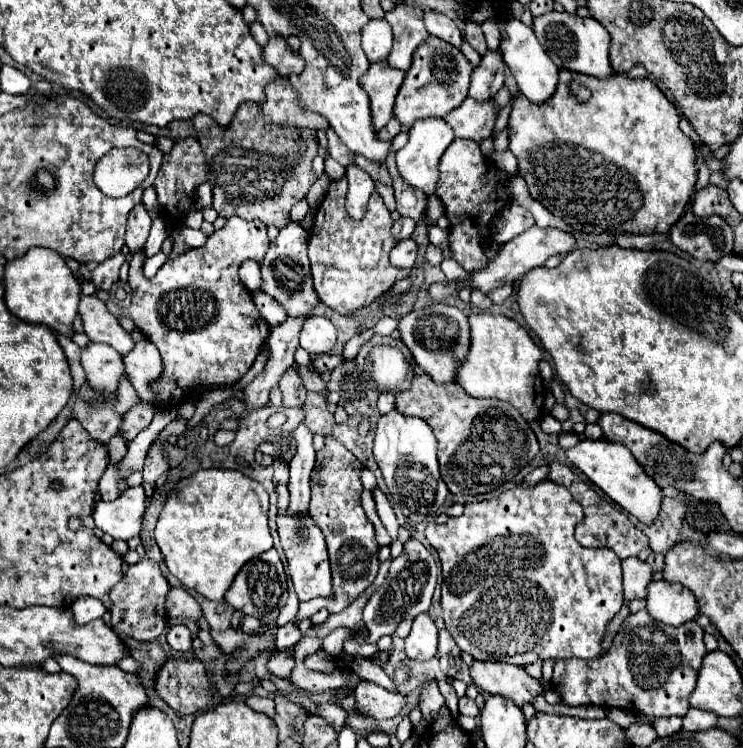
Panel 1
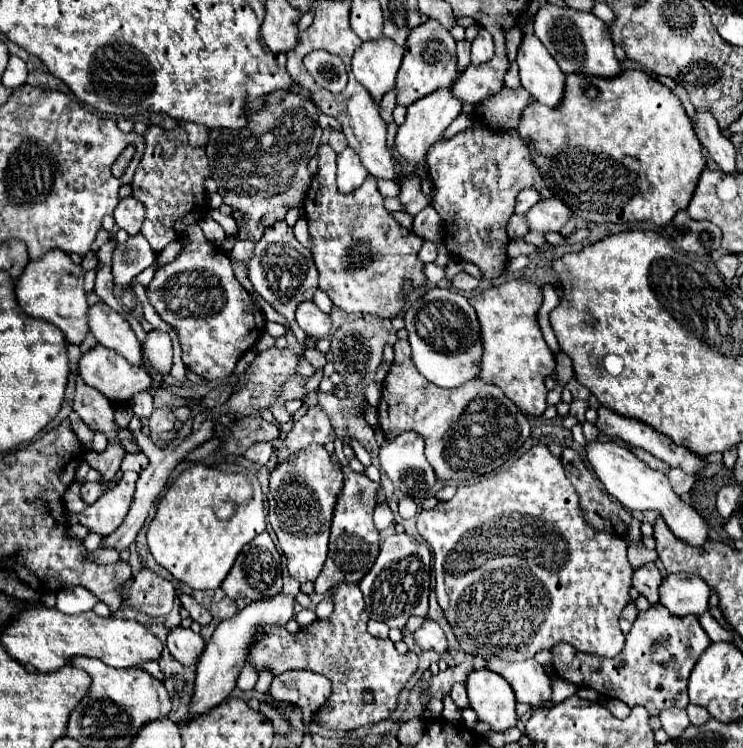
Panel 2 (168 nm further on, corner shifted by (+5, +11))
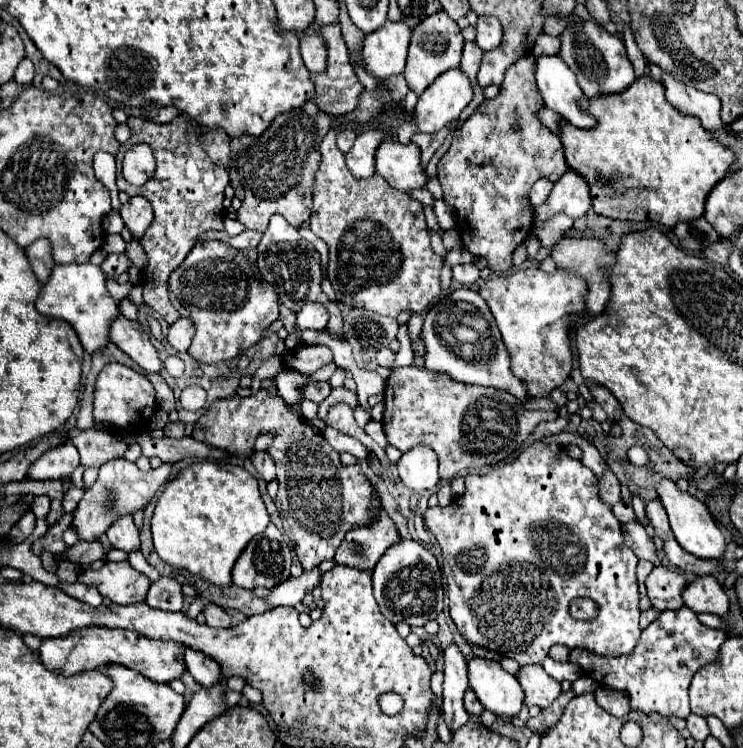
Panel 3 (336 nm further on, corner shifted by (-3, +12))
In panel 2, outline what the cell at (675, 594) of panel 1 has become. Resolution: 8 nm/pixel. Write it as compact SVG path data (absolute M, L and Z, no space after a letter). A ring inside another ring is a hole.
M691 573L667 575L659 587L659 603L677 617L705 613L709 607L709 595L711 587Z

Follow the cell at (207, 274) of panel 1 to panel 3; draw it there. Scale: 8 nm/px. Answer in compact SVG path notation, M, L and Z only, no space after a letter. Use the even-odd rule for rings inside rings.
M225 242L195 244L185 262L169 278L171 304L195 326L189 354L199 364L221 364L239 358L279 318L275 290L267 282L259 286L251 278L245 260L255 260L255 250L241 252Z

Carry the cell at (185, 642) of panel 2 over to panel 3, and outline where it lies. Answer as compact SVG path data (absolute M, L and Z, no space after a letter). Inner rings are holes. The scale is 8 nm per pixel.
M185 646L185 664L187 664L187 670L191 672L191 676L201 686L213 686L219 682L221 666L215 660L211 660L211 656Z

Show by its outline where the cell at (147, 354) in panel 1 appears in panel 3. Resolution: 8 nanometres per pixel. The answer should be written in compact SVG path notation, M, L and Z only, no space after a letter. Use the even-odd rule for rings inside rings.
M179 318L175 324L169 326L167 342L169 342L169 346L173 346L177 352L187 352L193 334L195 334L195 328L193 328L191 320Z

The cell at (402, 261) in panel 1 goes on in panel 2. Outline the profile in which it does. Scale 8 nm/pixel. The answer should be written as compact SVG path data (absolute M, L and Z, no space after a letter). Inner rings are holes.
M427 205L423 211L415 215L413 225L415 225L413 233L423 237L425 241L437 241L443 237L443 221L431 205Z

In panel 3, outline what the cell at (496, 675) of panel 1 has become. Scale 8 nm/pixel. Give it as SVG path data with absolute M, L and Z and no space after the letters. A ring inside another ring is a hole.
M541 664L533 666L521 666L519 672L515 674L519 680L523 692L525 692L525 704L527 706L539 706L547 708L553 704L553 700L561 694L561 684L551 678Z

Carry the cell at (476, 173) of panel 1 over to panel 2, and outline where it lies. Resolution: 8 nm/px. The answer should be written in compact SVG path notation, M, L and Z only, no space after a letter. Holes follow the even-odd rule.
M481 117L473 119L473 125L451 139L441 139L427 153L427 169L433 181L433 197L431 207L445 221L445 237L443 243L453 257L475 263L483 279L497 279L507 267L507 225L515 211L515 197L525 187L535 187L541 197L551 197L551 189L543 181L537 165L529 155L529 139L519 137L517 129L491 129Z

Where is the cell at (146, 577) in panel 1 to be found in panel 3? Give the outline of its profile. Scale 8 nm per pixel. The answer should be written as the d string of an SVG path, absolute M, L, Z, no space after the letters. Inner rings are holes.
M159 578L157 582L151 584L151 588L147 592L147 604L151 608L179 612L181 604L183 604L181 584L173 578Z

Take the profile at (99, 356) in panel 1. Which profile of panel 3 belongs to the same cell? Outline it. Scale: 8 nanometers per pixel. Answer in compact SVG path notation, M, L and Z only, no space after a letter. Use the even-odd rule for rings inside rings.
M107 364L95 382L95 428L143 426L155 412L155 390L149 380L123 364Z

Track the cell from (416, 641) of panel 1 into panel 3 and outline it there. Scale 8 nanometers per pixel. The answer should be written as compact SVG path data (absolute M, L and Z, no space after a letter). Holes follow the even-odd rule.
M451 642L443 650L443 658L447 664L447 672L445 672L445 682L443 682L443 706L441 706L441 710L443 710L443 716L445 716L449 730L455 732L455 728L461 728L471 718L467 714L467 710L463 708L463 694L469 688L467 660L463 658L463 654L455 642Z

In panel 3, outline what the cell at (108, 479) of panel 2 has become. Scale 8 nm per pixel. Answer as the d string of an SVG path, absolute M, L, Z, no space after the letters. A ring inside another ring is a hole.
M115 458L115 460L109 460L107 464L103 464L99 468L97 482L85 490L85 496L75 510L73 526L77 528L79 538L81 540L97 540L109 528L109 524L119 518L119 512L127 510L129 514L133 514L135 510L143 508L153 498L153 494L163 484L167 484L172 467L171 463L163 463L155 470L141 472L135 464L131 464L125 458Z

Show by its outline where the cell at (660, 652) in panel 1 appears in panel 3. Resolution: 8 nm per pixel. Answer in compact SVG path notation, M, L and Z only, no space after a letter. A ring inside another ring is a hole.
M687 606L679 610L665 610L661 616L651 622L641 632L641 642L633 648L631 654L615 660L603 656L591 656L581 648L571 650L569 662L579 664L585 670L585 676L593 678L597 684L609 686L629 696L631 708L645 714L659 712L663 716L689 716L689 684L695 672L717 658L717 652L727 634L723 630L707 628L697 620L697 614Z

